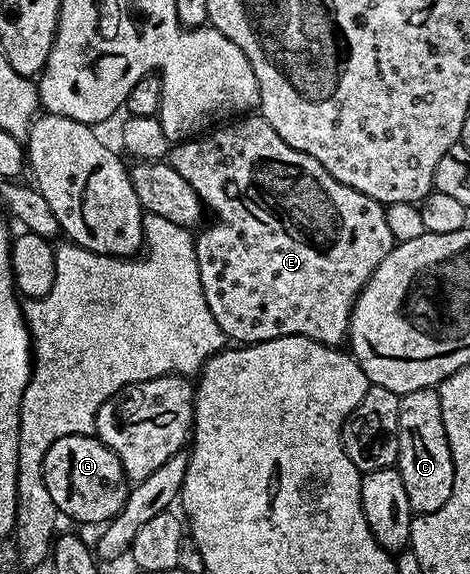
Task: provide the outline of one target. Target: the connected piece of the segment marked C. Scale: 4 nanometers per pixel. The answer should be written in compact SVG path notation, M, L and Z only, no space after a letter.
M427 386L418 392L400 395L400 460L398 469L402 476L402 484L406 484L406 496L410 496L410 508L413 515L438 512L450 500L450 492L454 488L454 460L450 452L450 444L446 436L446 428L442 424L442 404L439 389Z

